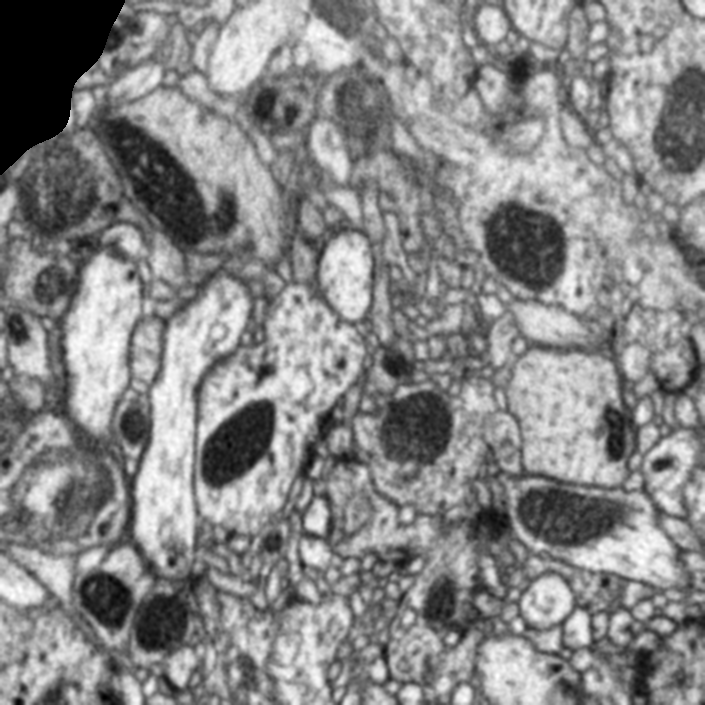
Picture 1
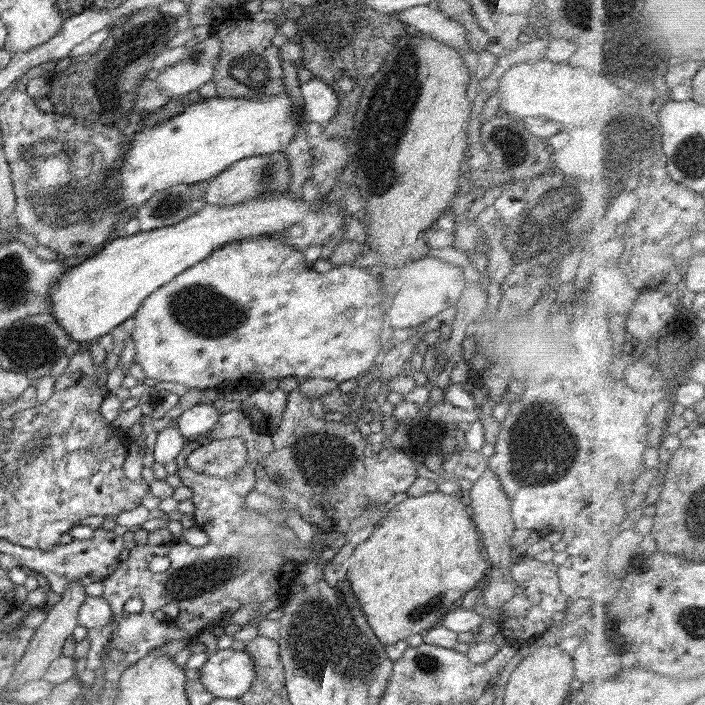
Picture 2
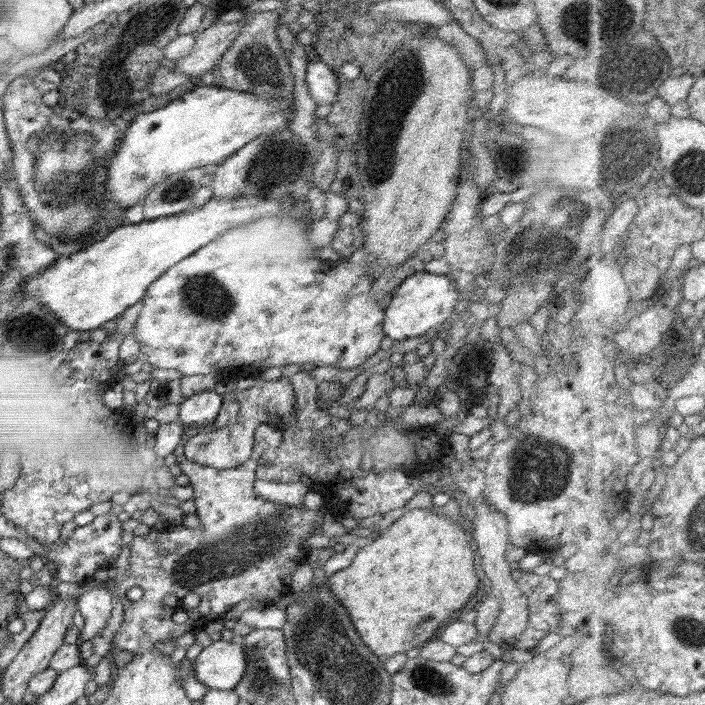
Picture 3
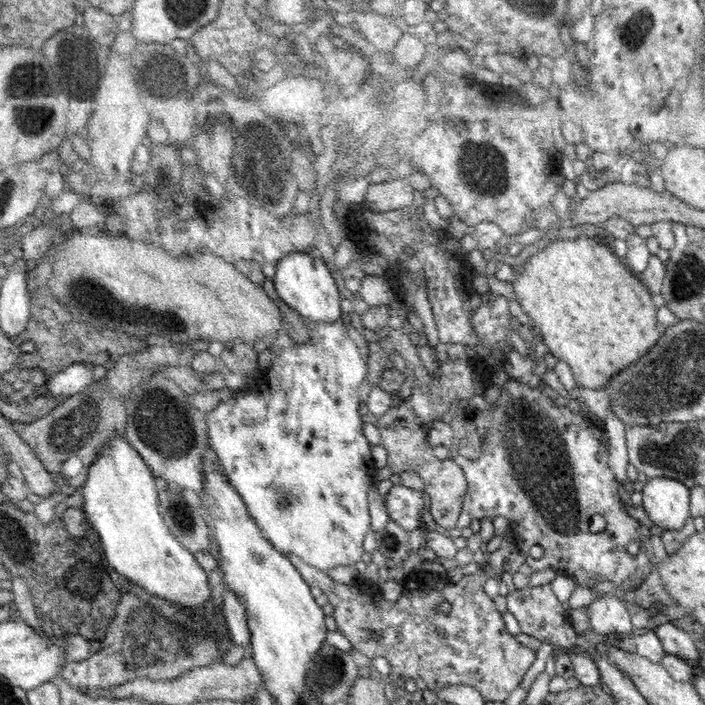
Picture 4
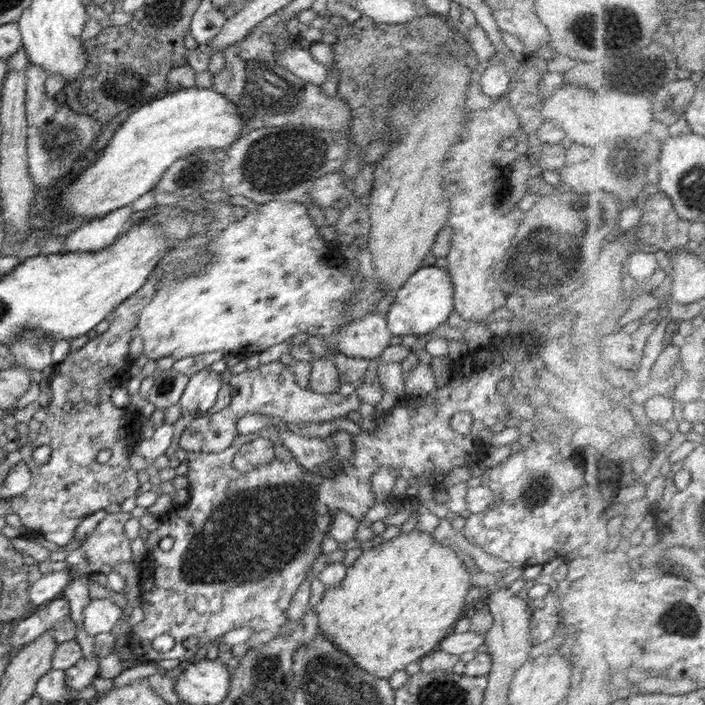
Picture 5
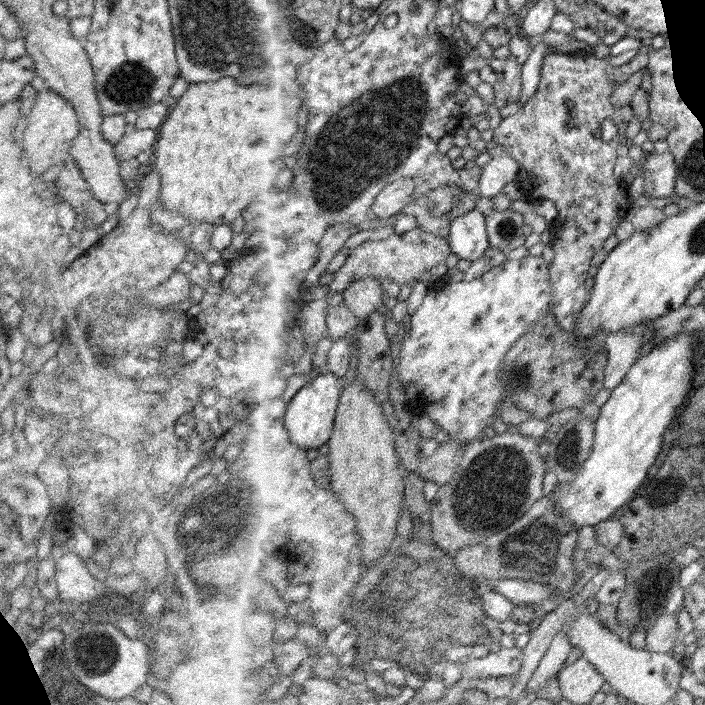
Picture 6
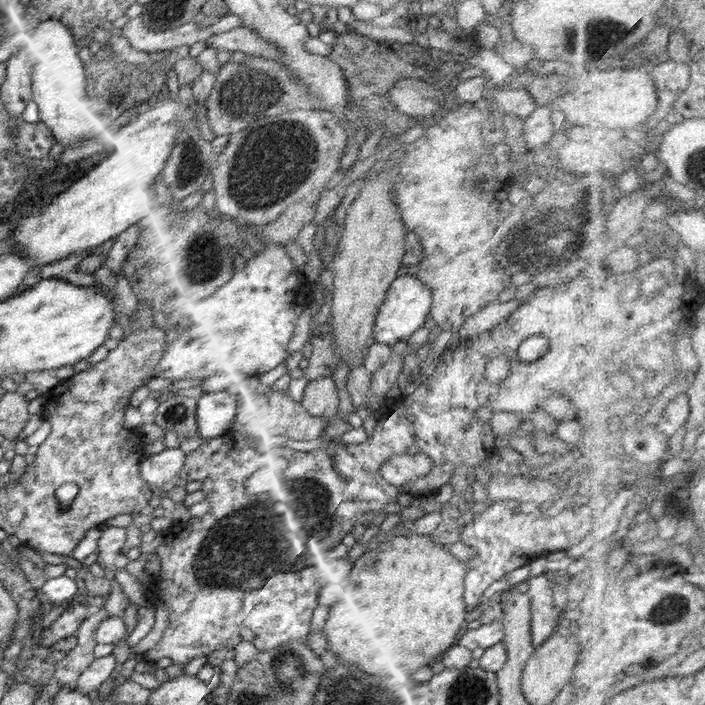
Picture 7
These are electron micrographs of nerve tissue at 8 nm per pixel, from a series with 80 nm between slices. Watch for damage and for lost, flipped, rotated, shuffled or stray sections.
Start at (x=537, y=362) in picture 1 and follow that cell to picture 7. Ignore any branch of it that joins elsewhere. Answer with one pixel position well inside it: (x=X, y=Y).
(x=408, y=601)

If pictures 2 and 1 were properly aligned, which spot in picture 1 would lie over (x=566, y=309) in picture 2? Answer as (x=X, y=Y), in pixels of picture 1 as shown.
(x=441, y=159)

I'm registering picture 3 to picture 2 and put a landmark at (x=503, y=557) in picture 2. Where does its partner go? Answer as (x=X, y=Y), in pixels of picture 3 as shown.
(x=500, y=569)

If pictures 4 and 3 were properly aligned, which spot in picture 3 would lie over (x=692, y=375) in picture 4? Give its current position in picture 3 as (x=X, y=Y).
(x=339, y=692)

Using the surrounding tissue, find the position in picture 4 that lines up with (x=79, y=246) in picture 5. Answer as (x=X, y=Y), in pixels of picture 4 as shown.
(x=243, y=619)

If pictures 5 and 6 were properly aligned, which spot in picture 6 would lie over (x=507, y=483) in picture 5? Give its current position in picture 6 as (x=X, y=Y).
(x=161, y=312)

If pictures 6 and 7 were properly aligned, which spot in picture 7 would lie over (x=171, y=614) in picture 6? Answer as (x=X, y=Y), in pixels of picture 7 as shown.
(x=618, y=171)

